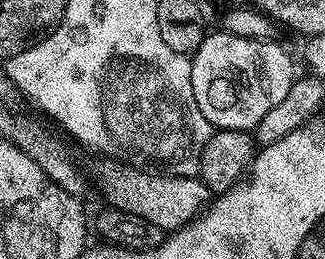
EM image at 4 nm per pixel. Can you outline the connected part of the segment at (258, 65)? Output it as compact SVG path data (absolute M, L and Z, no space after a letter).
M222 30L204 35L201 46L190 57L193 98L212 129L248 131L265 114L286 98L297 73L291 69L291 56L271 40L237 38Z

